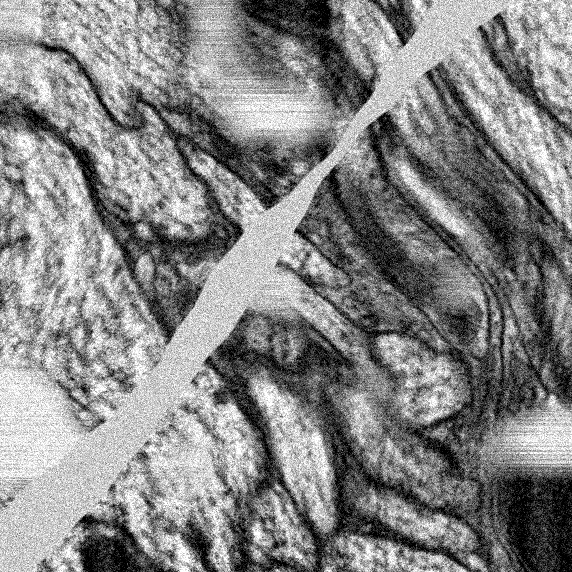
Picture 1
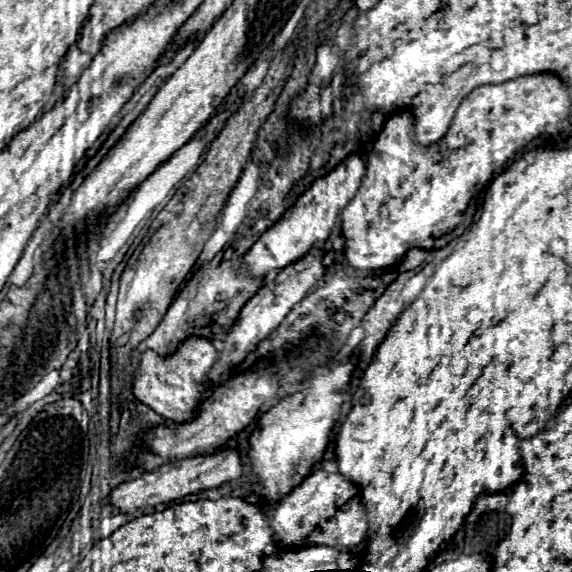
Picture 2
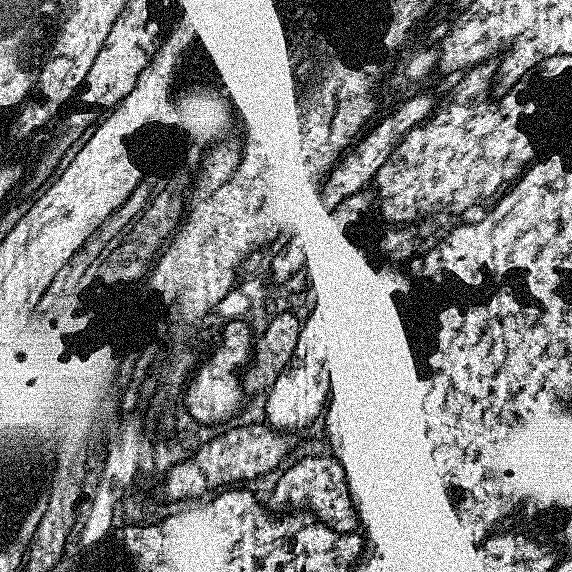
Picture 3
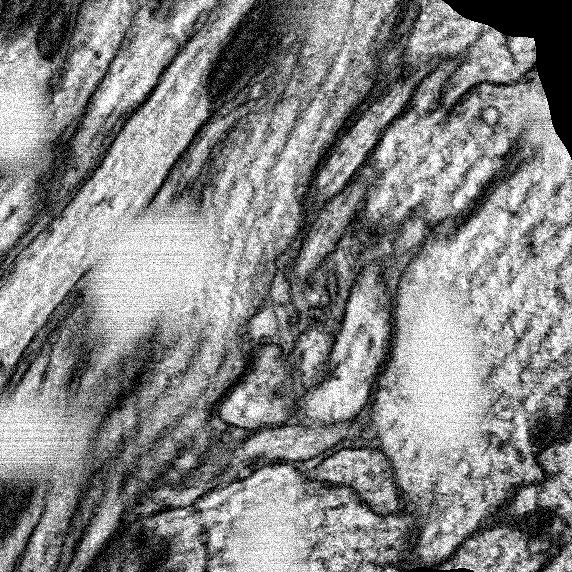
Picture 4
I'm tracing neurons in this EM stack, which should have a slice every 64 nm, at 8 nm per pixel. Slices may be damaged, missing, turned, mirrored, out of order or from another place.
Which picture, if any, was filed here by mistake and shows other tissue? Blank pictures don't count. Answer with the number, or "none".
none

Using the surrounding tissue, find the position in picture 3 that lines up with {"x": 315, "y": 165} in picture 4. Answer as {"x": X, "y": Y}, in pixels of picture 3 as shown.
{"x": 330, "y": 165}

